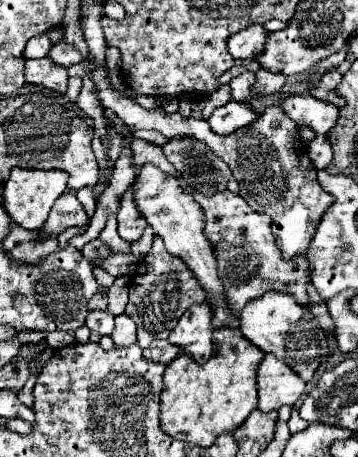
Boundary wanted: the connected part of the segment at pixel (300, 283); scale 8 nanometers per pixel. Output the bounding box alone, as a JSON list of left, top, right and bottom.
[129,138,309,318]

